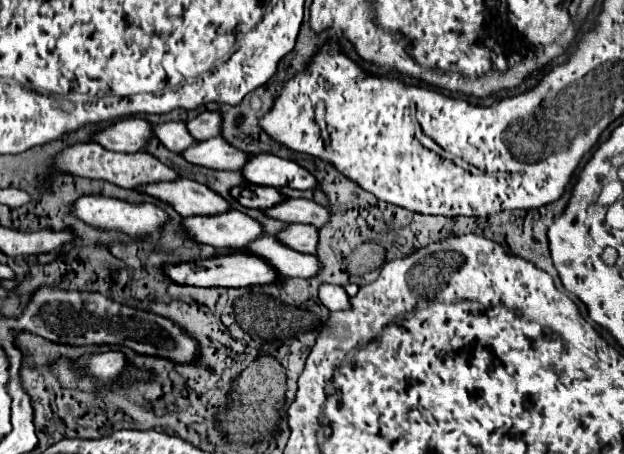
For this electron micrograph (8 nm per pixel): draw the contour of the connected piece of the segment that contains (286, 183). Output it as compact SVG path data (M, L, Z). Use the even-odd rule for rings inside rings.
M254 155L246 161L244 169L240 171L244 181L252 185L264 187L290 187L290 189L314 189L318 183L316 179L298 163L280 159L276 155Z

